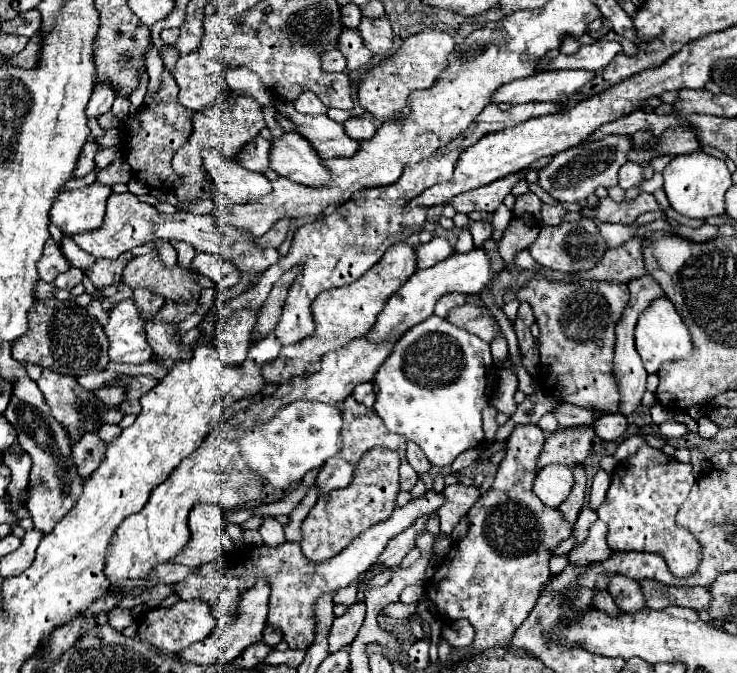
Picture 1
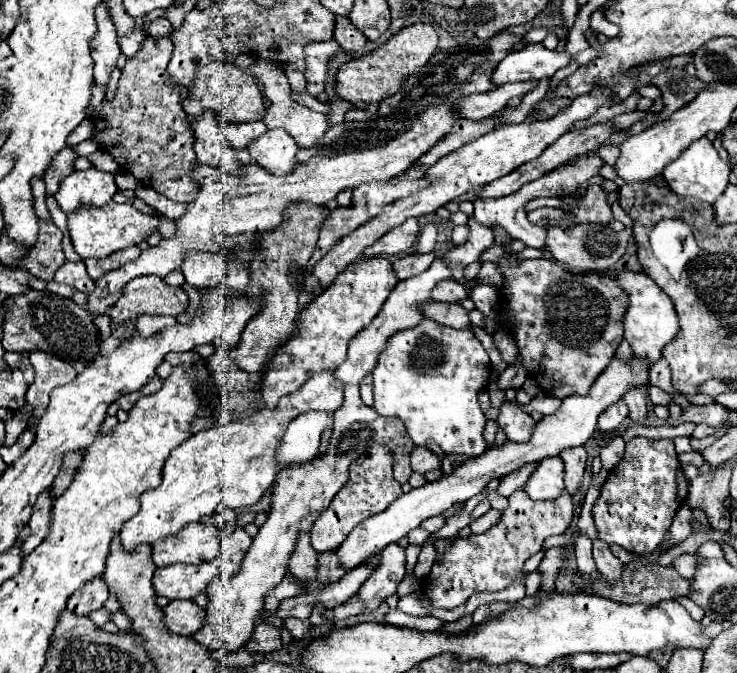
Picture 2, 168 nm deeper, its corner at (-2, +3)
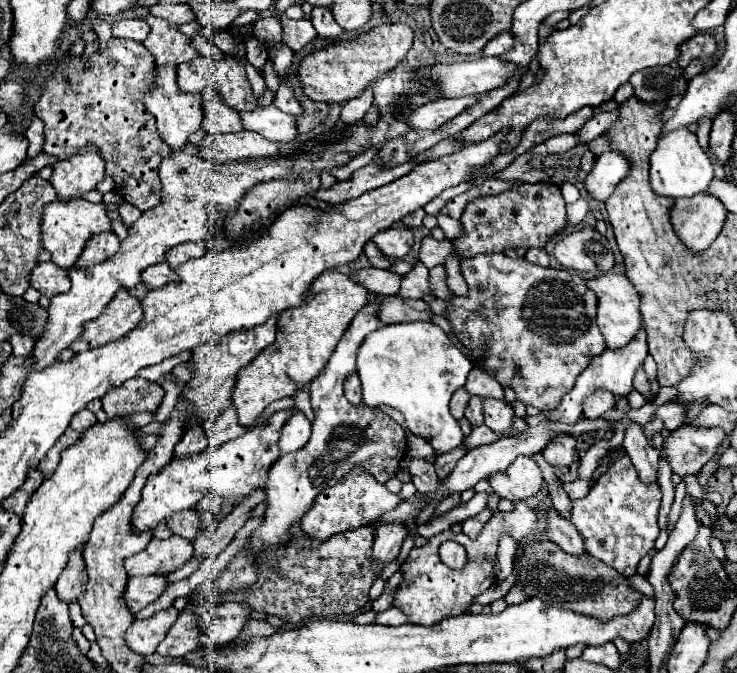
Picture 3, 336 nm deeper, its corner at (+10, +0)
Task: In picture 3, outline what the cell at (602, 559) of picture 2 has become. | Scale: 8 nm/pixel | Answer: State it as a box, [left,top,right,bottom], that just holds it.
[546,509,584,555]

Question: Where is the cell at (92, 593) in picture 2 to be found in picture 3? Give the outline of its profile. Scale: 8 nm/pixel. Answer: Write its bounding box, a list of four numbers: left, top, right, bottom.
[54,549,88,603]

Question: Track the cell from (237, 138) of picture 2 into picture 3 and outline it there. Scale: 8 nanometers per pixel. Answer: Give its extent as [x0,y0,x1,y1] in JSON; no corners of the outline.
[202,87,242,133]

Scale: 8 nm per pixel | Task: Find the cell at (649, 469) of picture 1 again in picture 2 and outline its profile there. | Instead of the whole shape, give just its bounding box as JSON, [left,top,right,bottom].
[592,438,688,554]

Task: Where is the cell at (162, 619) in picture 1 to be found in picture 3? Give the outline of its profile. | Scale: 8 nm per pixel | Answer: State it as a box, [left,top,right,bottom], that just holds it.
[124,607,178,655]

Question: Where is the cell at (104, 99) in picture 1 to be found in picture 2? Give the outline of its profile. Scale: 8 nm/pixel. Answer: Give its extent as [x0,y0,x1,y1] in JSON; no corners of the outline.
[92,6,120,88]

